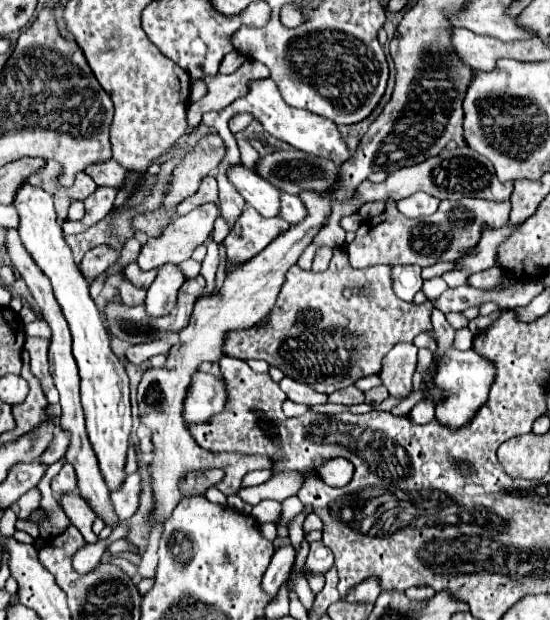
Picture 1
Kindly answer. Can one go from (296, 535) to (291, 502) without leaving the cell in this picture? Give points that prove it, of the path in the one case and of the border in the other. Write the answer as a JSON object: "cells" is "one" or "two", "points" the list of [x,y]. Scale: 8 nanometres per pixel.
{"cells":"two","points":[[287,540],[289,537],[289,529],[287,528],[289,522],[296,518],[303,511],[305,506]]}

